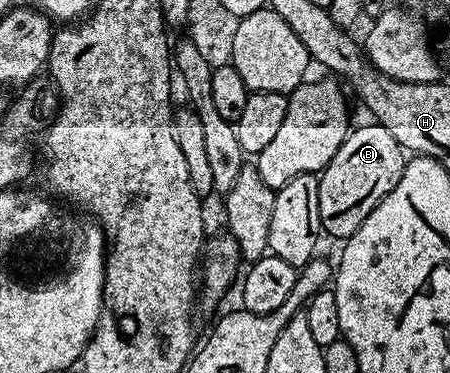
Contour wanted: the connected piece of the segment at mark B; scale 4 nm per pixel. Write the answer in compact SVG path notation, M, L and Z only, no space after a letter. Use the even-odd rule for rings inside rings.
M378 124L359 126L348 133L346 140L337 148L337 156L318 175L319 215L323 225L322 233L331 238L346 240L377 208L377 204L401 180L405 165L404 148Z

